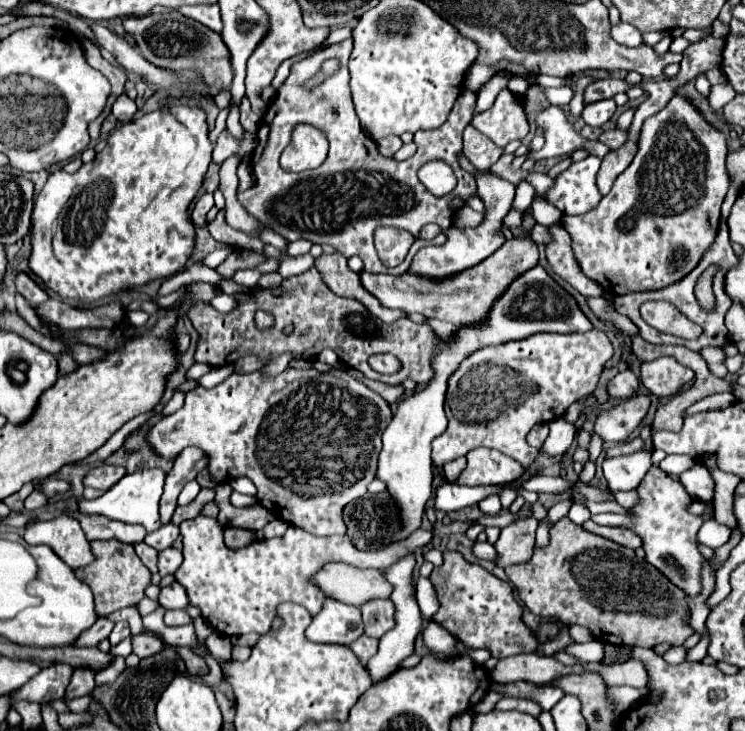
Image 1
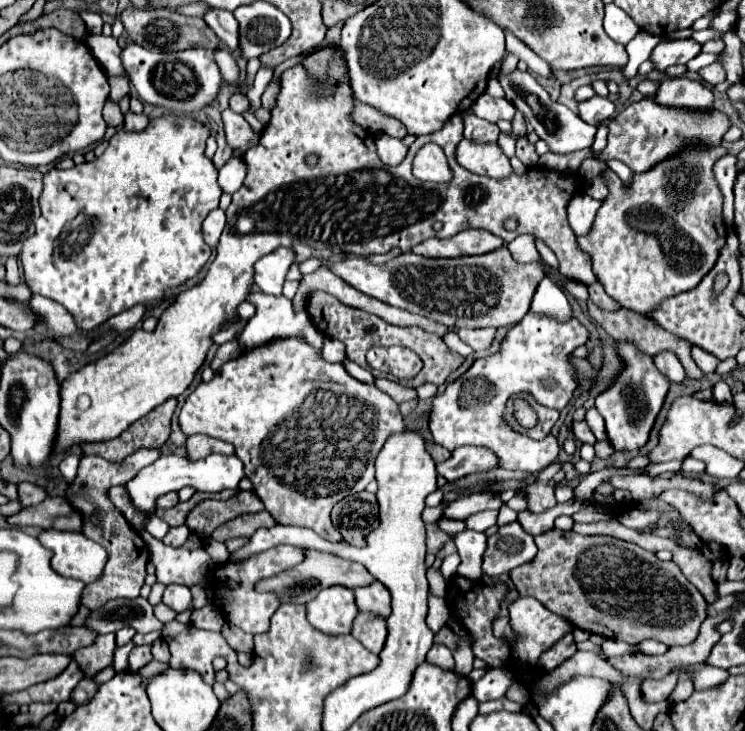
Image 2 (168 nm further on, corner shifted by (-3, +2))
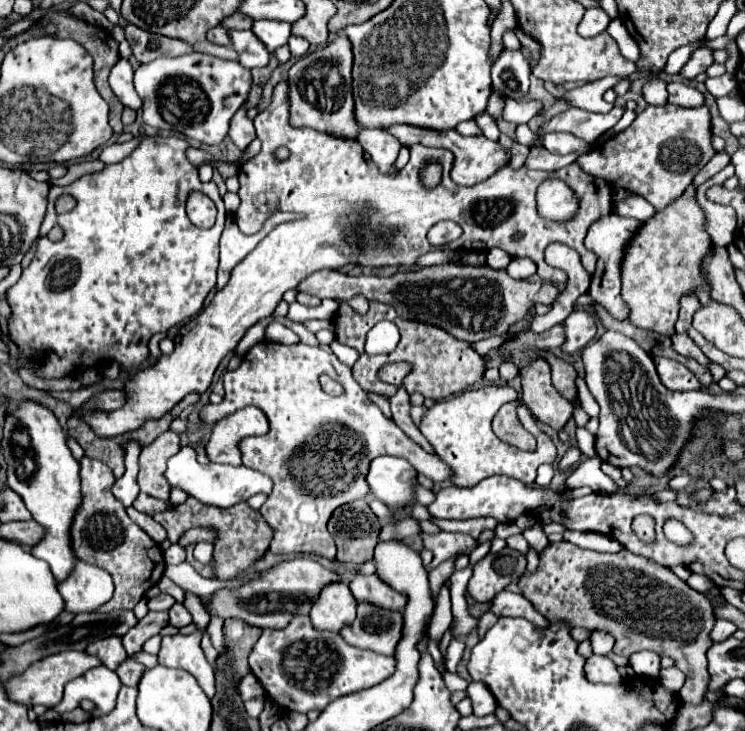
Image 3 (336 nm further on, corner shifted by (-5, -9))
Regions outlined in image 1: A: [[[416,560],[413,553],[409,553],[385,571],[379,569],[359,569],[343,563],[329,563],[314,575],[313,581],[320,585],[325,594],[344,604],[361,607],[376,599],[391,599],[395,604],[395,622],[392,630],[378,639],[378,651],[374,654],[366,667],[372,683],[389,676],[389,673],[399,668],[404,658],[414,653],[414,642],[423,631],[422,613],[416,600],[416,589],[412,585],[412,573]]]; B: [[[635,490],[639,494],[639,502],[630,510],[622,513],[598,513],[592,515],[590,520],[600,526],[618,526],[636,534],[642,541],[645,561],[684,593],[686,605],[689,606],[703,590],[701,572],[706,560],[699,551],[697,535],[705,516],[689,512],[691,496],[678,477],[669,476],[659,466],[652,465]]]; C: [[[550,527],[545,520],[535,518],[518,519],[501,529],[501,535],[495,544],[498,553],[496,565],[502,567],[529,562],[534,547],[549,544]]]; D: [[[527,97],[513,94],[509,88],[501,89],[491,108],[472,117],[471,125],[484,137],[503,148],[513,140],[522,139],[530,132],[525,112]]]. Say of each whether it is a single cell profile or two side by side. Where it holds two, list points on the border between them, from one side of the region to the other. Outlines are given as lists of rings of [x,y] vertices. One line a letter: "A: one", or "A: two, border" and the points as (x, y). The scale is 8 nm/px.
A: two, border (385, 571), (385, 576), (392, 584), (390, 598)
B: one
C: two, border (540, 520), (535, 531), (536, 546)
D: one

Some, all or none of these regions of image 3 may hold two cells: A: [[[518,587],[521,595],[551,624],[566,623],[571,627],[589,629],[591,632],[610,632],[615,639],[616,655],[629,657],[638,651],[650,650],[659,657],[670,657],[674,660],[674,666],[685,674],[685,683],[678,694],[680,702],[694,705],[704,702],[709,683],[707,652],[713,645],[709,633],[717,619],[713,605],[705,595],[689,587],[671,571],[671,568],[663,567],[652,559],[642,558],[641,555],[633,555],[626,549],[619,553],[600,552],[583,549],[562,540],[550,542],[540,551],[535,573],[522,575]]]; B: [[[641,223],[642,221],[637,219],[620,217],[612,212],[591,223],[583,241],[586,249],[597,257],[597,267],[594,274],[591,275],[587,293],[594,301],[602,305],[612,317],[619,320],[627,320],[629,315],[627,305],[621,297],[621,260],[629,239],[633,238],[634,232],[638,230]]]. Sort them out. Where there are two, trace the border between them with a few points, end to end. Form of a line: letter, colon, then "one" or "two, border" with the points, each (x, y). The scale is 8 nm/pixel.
A: one
B: one

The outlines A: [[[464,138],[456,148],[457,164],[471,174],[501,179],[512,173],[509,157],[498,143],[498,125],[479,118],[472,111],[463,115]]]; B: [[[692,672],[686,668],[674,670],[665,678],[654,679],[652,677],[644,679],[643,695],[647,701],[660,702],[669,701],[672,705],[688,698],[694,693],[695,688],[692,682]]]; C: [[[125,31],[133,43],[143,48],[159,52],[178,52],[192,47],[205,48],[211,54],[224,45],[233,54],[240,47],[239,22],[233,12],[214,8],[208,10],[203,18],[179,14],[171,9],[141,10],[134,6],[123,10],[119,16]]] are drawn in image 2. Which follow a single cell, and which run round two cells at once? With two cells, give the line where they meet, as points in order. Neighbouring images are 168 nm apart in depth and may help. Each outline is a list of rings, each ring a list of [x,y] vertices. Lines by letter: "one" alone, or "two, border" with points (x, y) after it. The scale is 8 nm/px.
A: two, border (464, 138), (466, 137), (476, 143), (496, 143)
B: two, border (691, 679), (682, 673), (669, 694), (668, 700)
C: two, border (203, 18), (203, 21), (215, 33), (222, 44)

